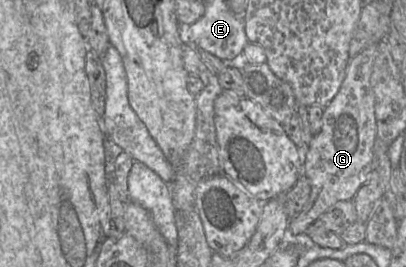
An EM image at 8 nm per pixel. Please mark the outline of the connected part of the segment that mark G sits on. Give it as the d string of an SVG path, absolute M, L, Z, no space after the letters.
M373 43L349 60L340 90L324 108L321 131L303 151L303 176L311 185L308 202L289 222L290 236L302 235L322 214L339 201L352 200L373 171L377 138L375 99L371 86L373 63L379 43Z

